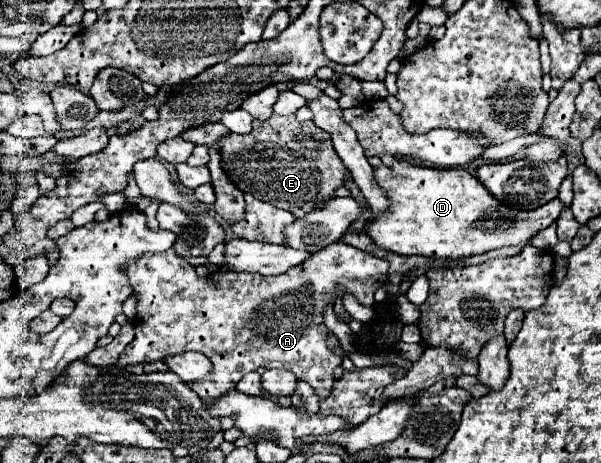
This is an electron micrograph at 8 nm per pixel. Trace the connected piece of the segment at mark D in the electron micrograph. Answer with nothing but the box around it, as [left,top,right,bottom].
[368,160,564,260]

